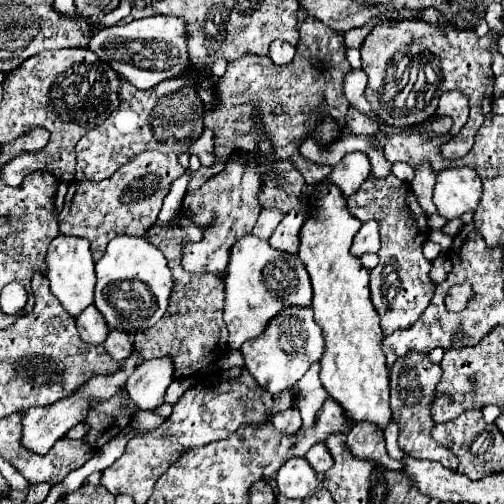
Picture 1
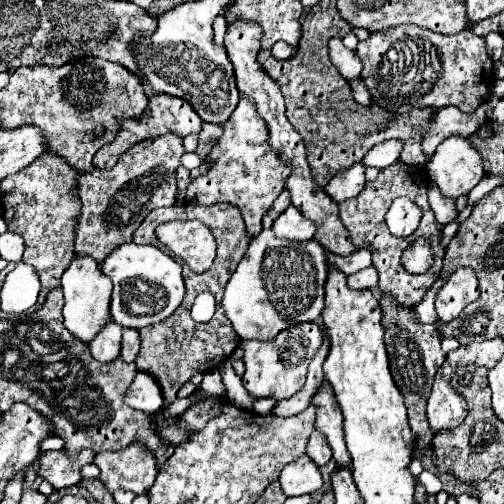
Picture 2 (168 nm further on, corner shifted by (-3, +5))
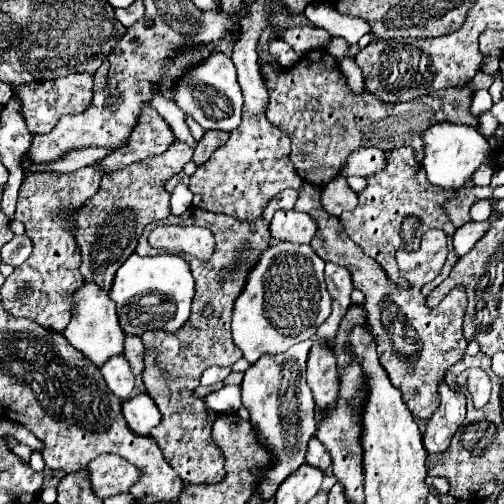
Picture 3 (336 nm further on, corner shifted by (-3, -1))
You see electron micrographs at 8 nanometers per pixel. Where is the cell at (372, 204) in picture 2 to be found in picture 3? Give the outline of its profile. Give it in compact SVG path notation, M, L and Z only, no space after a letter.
M398 148L398 150L388 150L386 152L386 168L380 172L380 174L372 174L368 178L368 186L358 194L358 206L352 210L352 212L344 212L340 216L340 222L346 230L346 234L370 256L374 258L386 272L388 280L402 286L402 288L408 288L408 282L398 274L398 266L396 266L396 252L402 248L402 238L400 238L400 224L406 216L414 214L420 218L420 232L426 232L430 228L440 228L446 232L448 236L448 258L446 258L446 264L440 272L440 276L436 280L432 280L430 284L426 284L422 288L422 294L428 296L452 270L452 266L456 264L458 256L452 248L452 234L454 234L454 226L452 222L446 218L446 214L442 212L442 204L452 196L448 194L446 190L440 190L438 186L432 186L424 174L424 168L420 164L416 164L414 160L414 154L412 154L412 148Z

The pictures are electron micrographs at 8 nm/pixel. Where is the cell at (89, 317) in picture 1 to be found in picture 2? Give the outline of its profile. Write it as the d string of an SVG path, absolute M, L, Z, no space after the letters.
M108 322L100 336L90 342L90 352L98 362L114 362L120 358L120 340L122 340L122 326L116 322Z

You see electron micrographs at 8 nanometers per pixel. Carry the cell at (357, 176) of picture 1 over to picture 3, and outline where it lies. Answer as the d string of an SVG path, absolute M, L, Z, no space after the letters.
M334 178L328 186L322 188L322 206L328 214L340 216L346 210L352 210L358 204L358 194L348 186L346 178Z

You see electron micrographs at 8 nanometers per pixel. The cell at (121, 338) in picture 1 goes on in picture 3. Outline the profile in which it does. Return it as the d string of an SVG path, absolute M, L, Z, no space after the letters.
M126 336L126 340L124 340L124 358L128 360L128 364L130 364L130 368L136 376L142 374L142 370L144 370L142 356L144 356L144 346L142 346L140 336Z

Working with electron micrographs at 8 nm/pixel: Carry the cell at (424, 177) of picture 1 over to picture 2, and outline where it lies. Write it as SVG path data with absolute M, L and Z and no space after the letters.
M490 94L488 100L484 100L484 104L480 108L476 108L476 112L472 112L472 116L460 112L456 106L448 106L448 108L438 108L440 112L436 112L434 120L430 122L430 130L424 134L422 140L422 148L426 156L432 156L434 148L448 136L470 136L472 132L478 132L480 126L484 126L486 122L492 120L492 110L498 104L498 96Z

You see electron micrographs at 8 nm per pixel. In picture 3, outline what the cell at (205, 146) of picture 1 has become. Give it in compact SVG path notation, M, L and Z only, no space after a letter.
M206 130L202 140L198 142L196 150L194 150L194 162L200 166L204 162L208 162L212 150L216 150L218 146L222 146L228 140L228 132L220 132L220 130Z

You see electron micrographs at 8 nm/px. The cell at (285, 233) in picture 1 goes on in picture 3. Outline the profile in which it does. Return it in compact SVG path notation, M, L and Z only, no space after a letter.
M296 210L276 212L270 224L272 238L286 240L286 242L298 242L298 244L310 244L316 230L318 230L316 222L308 214L302 214Z

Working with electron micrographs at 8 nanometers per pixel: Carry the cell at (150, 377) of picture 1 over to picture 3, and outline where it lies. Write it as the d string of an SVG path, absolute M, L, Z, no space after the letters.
M138 394L124 402L122 412L130 430L134 430L140 436L148 436L150 430L160 422L160 412L148 394Z

